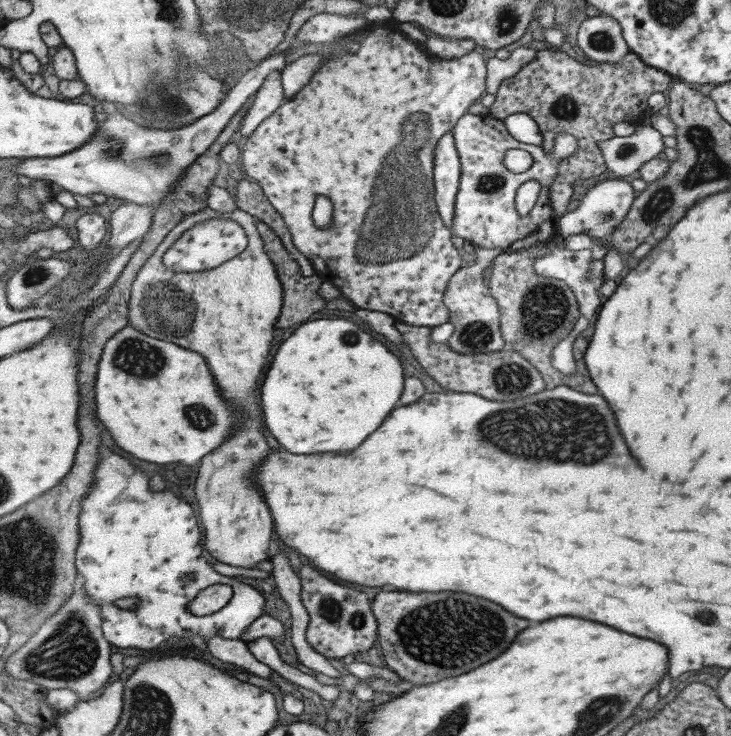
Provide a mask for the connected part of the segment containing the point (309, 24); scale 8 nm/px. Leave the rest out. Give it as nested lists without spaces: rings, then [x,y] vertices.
[[[321,12],[303,24],[291,47],[296,46],[297,42],[310,42],[310,44],[331,42],[340,36],[356,32],[366,25],[366,19],[362,14],[341,16],[340,14]]]

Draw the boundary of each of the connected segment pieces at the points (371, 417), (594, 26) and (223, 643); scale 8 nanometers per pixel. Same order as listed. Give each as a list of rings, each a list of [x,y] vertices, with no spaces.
[[[315,320],[315,322],[307,322],[303,324],[279,350],[277,356],[273,360],[273,368],[269,368],[263,388],[261,388],[261,404],[263,404],[263,412],[265,412],[265,424],[267,428],[273,432],[273,436],[291,452],[295,454],[317,454],[317,452],[351,452],[357,446],[361,446],[385,420],[391,412],[395,411],[403,394],[403,382],[406,381],[405,370],[401,360],[379,340],[375,340],[371,334],[363,332],[361,326],[357,326],[355,322],[349,320]]]
[[[599,14],[581,22],[576,43],[588,59],[598,63],[614,63],[629,53],[619,23],[609,15]]]
[[[217,634],[204,643],[210,654],[216,659],[272,682],[271,670],[254,658],[244,641],[224,639]]]

